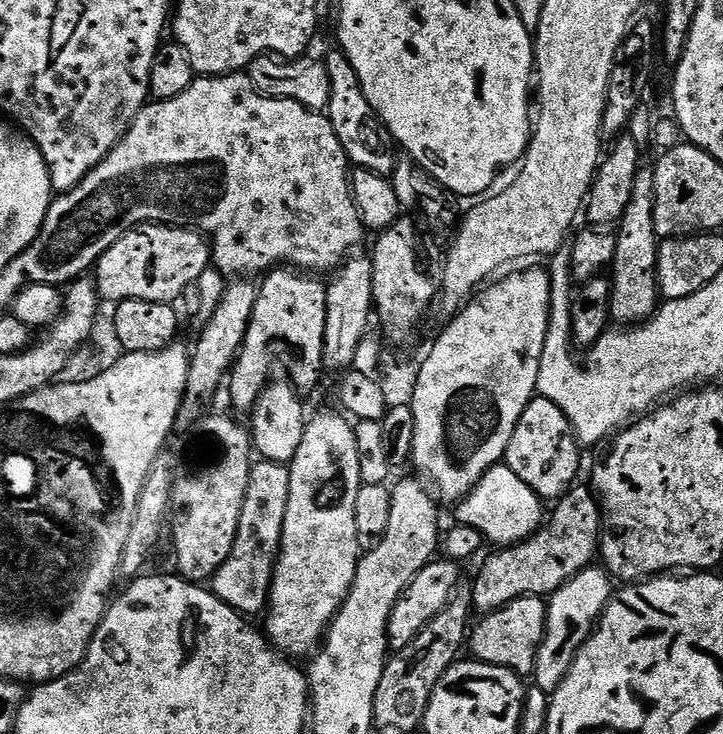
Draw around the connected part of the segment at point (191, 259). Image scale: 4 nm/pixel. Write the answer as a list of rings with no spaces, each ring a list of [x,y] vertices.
[[[137,224],[114,246],[100,255],[94,265],[96,289],[105,301],[145,300],[146,302],[176,302],[187,288],[210,266],[210,244],[191,226],[167,224]]]

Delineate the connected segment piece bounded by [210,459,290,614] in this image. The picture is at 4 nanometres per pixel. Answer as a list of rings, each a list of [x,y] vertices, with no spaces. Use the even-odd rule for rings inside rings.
[[[261,459],[251,465],[249,486],[238,519],[237,537],[230,558],[212,575],[210,591],[236,612],[263,613],[268,607],[268,595],[272,592],[272,575],[276,569],[276,557],[280,554],[282,526],[286,518],[286,506],[290,498],[290,474],[282,464]]]

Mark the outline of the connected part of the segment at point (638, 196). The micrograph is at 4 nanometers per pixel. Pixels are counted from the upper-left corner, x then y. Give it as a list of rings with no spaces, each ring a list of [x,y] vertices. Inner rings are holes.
[[[648,162],[641,163],[638,174],[634,174],[634,191],[630,194],[630,202],[626,206],[626,214],[618,222],[615,229],[616,253],[610,265],[610,279],[612,281],[612,314],[611,319],[624,320],[629,325],[635,326],[648,319],[658,307],[661,299],[658,281],[656,279],[656,263],[660,249],[658,237],[654,230],[654,202],[656,201],[656,170]]]

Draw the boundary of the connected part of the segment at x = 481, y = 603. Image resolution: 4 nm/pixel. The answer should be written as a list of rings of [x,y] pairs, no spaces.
[[[573,486],[565,495],[559,497],[554,504],[556,509],[547,513],[546,519],[531,536],[527,536],[519,544],[509,544],[493,551],[496,553],[481,566],[476,580],[471,581],[472,607],[477,613],[496,612],[499,608],[505,608],[512,600],[523,596],[551,597],[553,592],[559,590],[570,578],[574,578],[574,574],[589,567],[597,559],[602,535],[602,508],[591,487],[580,487]]]

